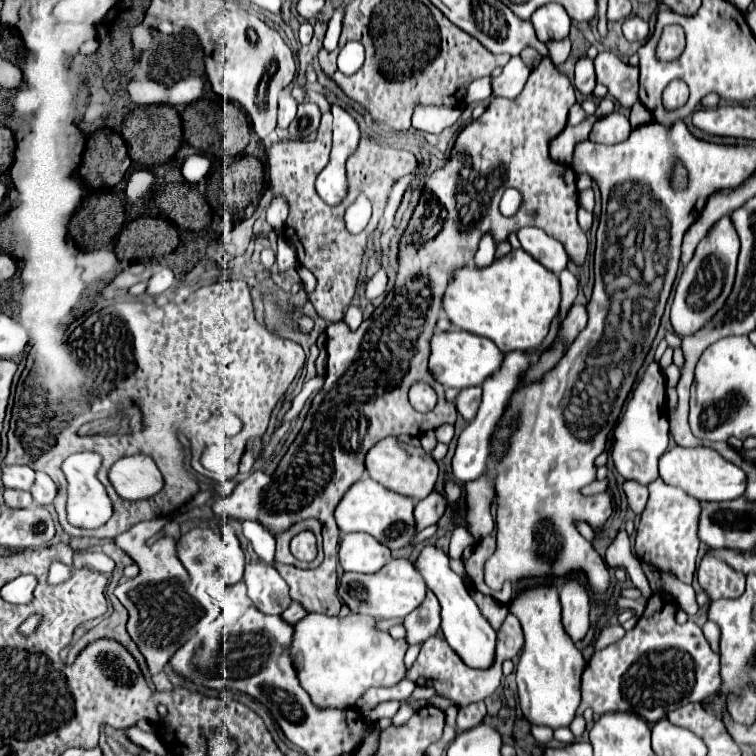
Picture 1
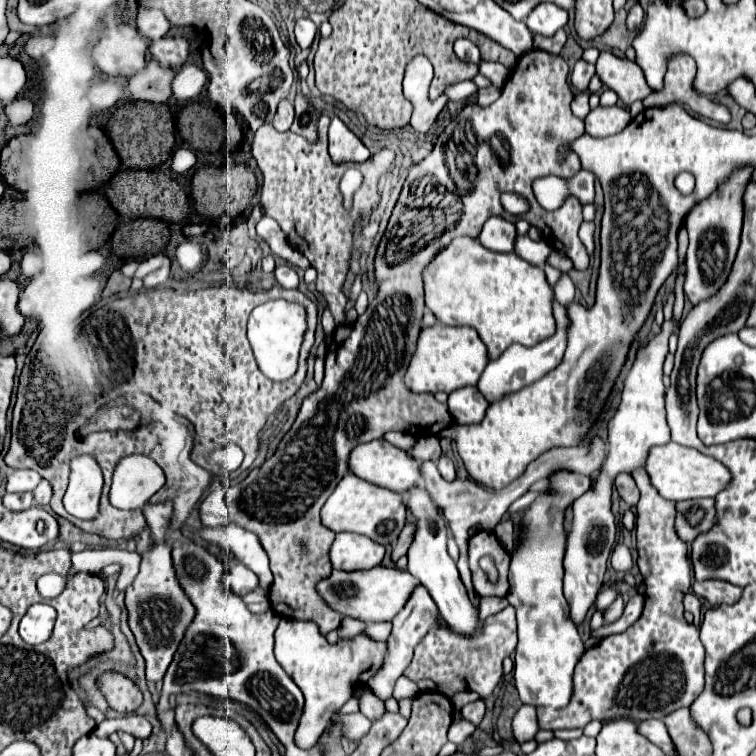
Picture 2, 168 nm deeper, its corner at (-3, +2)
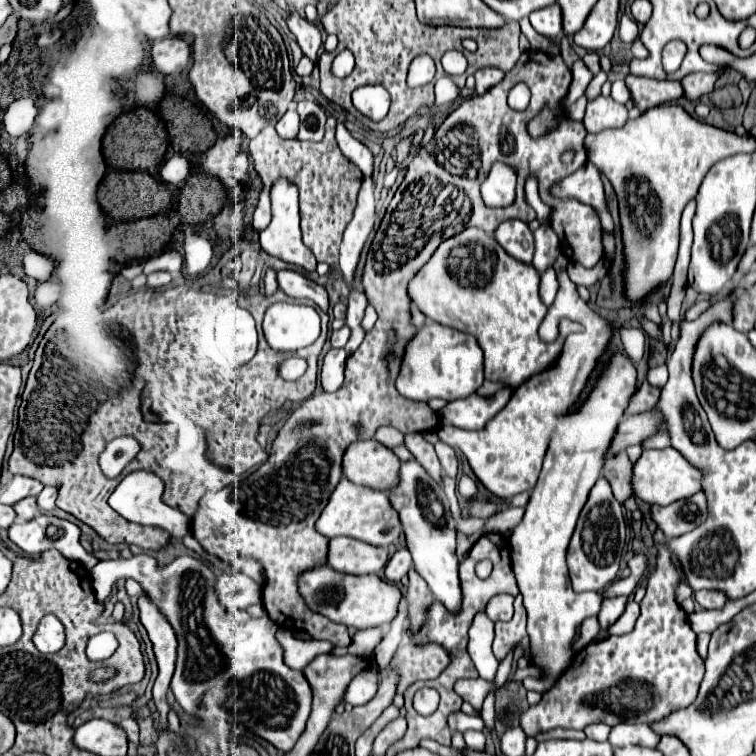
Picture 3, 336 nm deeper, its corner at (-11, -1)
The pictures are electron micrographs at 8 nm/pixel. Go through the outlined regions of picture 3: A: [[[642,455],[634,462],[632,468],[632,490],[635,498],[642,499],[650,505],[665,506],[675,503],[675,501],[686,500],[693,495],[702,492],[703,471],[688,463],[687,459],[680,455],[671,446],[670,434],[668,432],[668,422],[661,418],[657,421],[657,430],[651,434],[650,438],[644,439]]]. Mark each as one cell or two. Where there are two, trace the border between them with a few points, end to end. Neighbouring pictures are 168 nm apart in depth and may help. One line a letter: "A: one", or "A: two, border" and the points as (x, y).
A: two, border (670, 446), (656, 447), (642, 450)

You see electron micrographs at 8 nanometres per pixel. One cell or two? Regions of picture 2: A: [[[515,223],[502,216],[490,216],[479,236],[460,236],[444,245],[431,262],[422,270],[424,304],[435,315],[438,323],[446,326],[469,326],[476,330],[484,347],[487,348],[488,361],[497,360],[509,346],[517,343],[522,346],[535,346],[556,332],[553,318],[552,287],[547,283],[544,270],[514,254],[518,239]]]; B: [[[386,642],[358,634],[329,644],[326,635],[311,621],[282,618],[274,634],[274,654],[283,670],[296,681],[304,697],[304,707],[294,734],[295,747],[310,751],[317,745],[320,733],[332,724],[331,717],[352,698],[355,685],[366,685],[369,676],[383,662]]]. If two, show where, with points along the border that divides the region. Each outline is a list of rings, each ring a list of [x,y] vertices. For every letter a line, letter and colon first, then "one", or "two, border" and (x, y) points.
A: two, border (478, 238), (481, 244), (494, 251), (513, 252)
B: one

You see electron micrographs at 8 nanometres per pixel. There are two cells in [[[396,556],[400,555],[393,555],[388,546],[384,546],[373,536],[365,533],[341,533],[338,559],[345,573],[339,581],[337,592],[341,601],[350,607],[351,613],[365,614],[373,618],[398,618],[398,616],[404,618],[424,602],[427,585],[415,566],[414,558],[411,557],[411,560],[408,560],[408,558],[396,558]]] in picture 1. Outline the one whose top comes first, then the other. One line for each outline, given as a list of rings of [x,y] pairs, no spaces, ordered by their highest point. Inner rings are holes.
[[[341,533],[339,565],[345,572],[372,574],[383,570],[393,552],[365,533]]]
[[[392,555],[391,560],[388,561],[383,570],[372,574],[361,572],[344,573],[339,581],[337,592],[341,601],[350,607],[351,613],[365,614],[373,618],[398,618],[398,616],[404,618],[404,616],[408,616],[424,602],[427,594],[427,585],[415,566],[414,558],[411,557],[411,560],[408,560],[408,558],[396,558],[396,556],[400,555]]]

